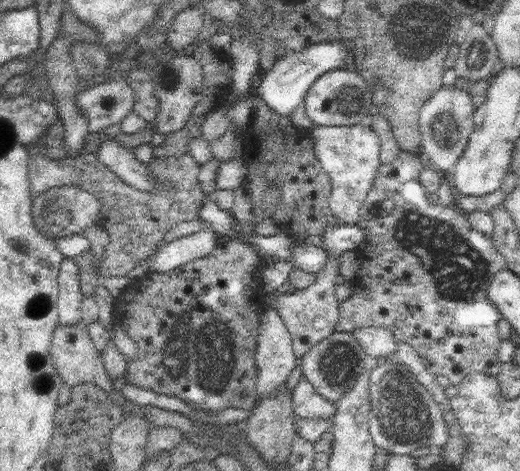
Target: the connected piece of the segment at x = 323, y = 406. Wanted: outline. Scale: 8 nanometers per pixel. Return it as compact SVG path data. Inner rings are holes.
M301 376L301 380L297 382L293 394L291 394L291 406L293 412L297 416L297 420L333 420L337 406L329 400L325 400L323 396L319 396L313 386L305 380L305 376Z

